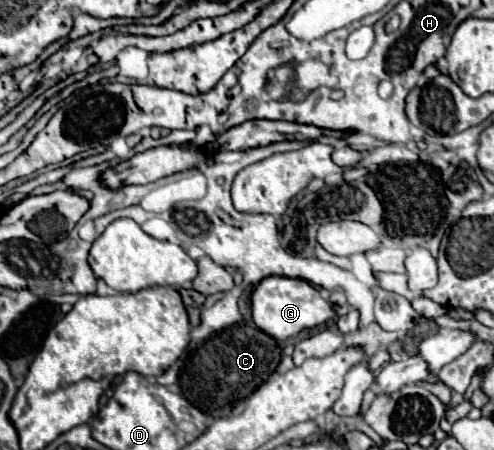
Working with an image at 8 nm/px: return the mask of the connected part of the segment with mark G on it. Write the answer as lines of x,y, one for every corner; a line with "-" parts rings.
263,278
263,282
257,284
253,296
251,296
251,308
253,308
253,322
257,328
273,336
277,342
283,342
291,336
299,336
303,332
313,332
319,326
337,322
337,312
333,304
301,278

